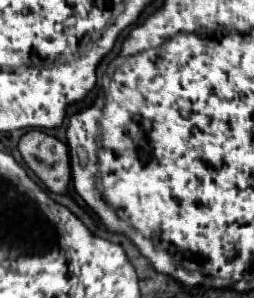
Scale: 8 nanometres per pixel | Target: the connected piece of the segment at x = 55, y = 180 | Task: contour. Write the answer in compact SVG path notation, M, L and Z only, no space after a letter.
M30 129L19 139L19 153L51 193L69 193L71 175L65 143L39 129Z

